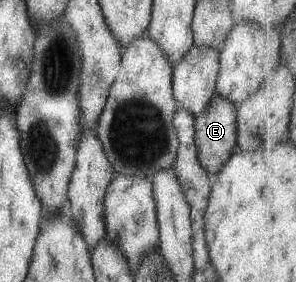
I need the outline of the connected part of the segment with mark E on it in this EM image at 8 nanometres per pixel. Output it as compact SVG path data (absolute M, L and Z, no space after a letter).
M216 92L211 96L211 101L207 103L207 109L199 113L195 120L195 145L200 164L212 177L223 169L227 163L227 158L233 155L237 144L237 106L225 97L219 97Z

